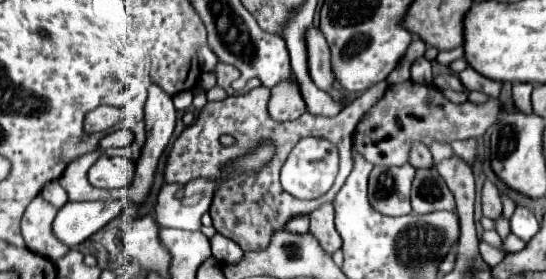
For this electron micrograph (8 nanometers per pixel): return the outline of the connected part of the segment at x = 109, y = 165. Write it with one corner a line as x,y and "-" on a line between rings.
101,155
89,169
87,179
101,189
127,189
135,177
135,163
119,155

